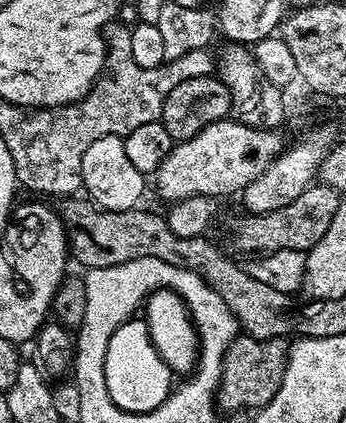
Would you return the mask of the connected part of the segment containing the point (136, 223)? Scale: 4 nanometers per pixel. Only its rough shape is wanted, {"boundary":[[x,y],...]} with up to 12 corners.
{"boundary":[[60,207],[82,269],[156,257],[196,271],[258,340],[293,330],[291,294],[167,216]]}

